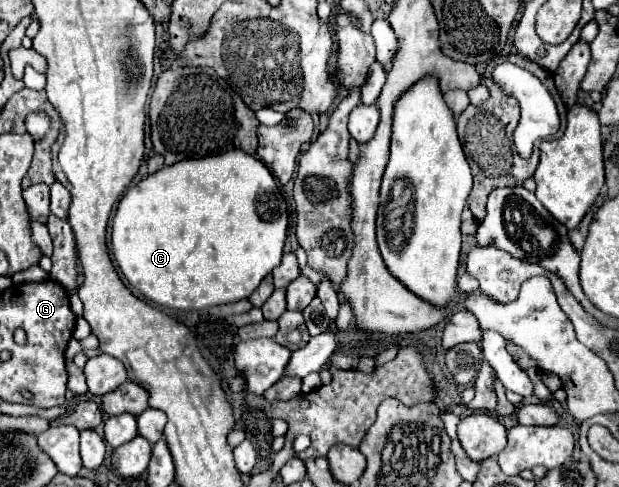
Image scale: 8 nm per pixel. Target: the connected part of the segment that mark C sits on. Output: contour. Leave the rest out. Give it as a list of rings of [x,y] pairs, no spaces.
[[[230,150],[224,154],[216,154],[216,156],[188,158],[188,160],[176,162],[172,166],[164,166],[156,174],[140,180],[136,186],[128,188],[116,208],[114,222],[112,222],[112,254],[114,254],[122,274],[130,282],[130,286],[134,290],[138,290],[140,294],[144,294],[148,300],[152,300],[160,306],[176,308],[176,310],[202,310],[208,306],[228,304],[228,302],[238,302],[242,298],[248,298],[258,288],[260,280],[280,264],[282,246],[286,240],[286,228],[288,228],[286,202],[280,194],[280,188],[278,188],[274,176],[270,174],[270,170],[260,160],[256,160],[252,154],[246,154],[242,150]]]

